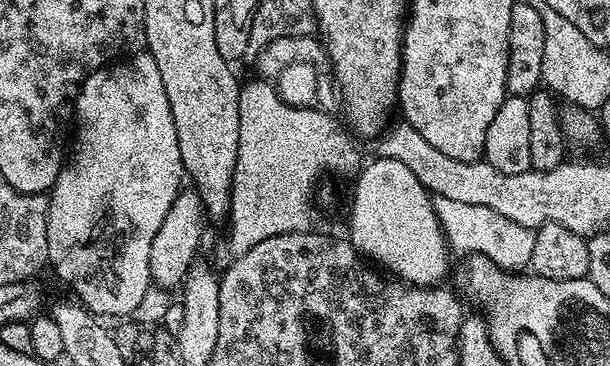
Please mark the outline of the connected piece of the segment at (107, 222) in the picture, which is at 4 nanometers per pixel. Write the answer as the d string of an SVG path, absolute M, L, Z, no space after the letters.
M138 52L124 60L118 60L110 65L101 66L91 72L81 83L81 93L77 95L75 107L75 134L77 143L74 144L71 157L62 165L61 174L55 180L49 194L49 215L47 216L47 248L49 249L48 265L74 290L76 301L84 306L91 314L104 316L106 319L124 319L132 310L141 306L145 293L151 290L149 276L149 261L151 260L151 240L155 240L155 232L163 224L167 212L171 212L171 204L175 204L177 195L183 189L185 169L179 156L179 140L175 132L175 120L171 116L171 104L167 104L167 92L163 89L163 76L159 76L159 64L155 64L155 56L148 52Z

